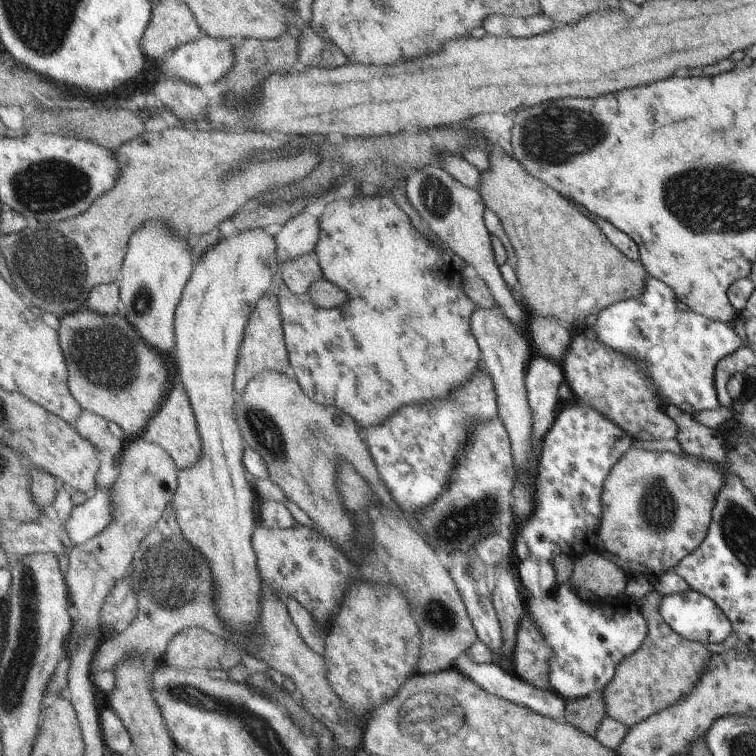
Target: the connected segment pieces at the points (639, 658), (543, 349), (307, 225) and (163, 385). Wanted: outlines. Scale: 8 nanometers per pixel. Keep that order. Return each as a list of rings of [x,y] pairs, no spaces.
[[[653,589],[638,600],[646,616],[648,634],[640,648],[622,660],[612,682],[599,693],[607,716],[629,727],[652,718],[658,711],[668,710],[682,698],[688,698],[697,686],[697,680],[704,678],[712,659],[706,645],[681,637],[666,624],[657,609],[660,595],[661,592]]]
[[[532,316],[530,321],[531,345],[534,352],[562,363],[570,348],[573,332],[556,317]]]
[[[304,210],[288,219],[275,236],[278,243],[278,268],[287,260],[312,253],[318,242],[319,232],[318,218],[314,211]]]
[[[90,308],[81,310],[62,318],[59,332],[66,358],[69,360],[70,386],[83,408],[115,421],[126,432],[129,441],[142,437],[150,420],[155,417],[154,414],[163,406],[164,400],[167,400],[170,372],[164,360],[166,354],[162,354],[156,347],[151,347],[139,328],[121,312],[105,315]]]

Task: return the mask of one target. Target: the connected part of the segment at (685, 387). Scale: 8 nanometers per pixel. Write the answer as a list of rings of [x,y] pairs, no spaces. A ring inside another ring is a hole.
[[[650,276],[647,277],[646,288],[638,297],[614,303],[604,311],[600,311],[593,331],[594,337],[607,347],[612,347],[623,355],[630,355],[639,369],[651,380],[653,387],[663,396],[665,402],[673,405],[688,402],[693,406],[694,412],[718,408],[720,402],[714,387],[716,364],[724,356],[742,347],[742,342],[733,326],[724,324],[722,321],[714,321],[712,318],[694,312],[693,309],[683,307],[669,285]]]

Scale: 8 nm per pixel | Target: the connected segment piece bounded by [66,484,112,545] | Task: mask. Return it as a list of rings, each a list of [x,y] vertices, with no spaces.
[[[112,484],[108,491],[98,491],[98,493],[90,496],[89,500],[84,504],[75,507],[73,515],[67,522],[66,530],[71,540],[74,541],[76,545],[87,543],[90,539],[98,536],[102,531],[105,531],[105,528],[110,526],[110,522],[112,522],[112,508],[110,508],[110,506],[112,506],[112,498],[110,498],[110,494],[108,493],[111,490],[111,487]]]

